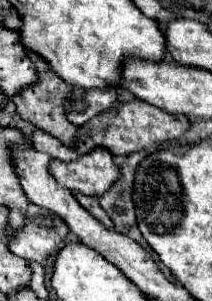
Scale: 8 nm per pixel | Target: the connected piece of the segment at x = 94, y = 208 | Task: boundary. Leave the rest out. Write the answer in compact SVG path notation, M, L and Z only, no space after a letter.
M72 192L74 194L74 198L78 200L78 204L82 206L82 208L86 208L96 220L100 220L106 228L114 228L112 224L110 224L110 218L108 218L108 214L102 210L102 206L98 204L98 200L96 200L96 196L84 196L84 194L78 194L78 192Z

